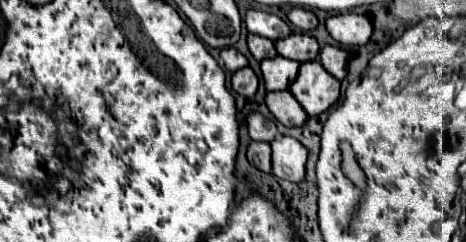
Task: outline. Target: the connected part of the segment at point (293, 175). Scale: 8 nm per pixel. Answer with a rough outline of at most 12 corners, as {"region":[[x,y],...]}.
{"region":[[294,137],[272,143],[272,173],[300,183],[306,149]]}

